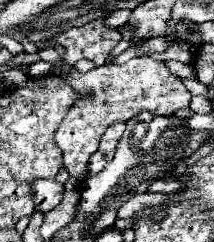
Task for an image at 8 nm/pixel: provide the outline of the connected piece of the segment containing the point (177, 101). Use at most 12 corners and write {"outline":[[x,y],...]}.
{"outline":[[49,44],[78,100],[56,130],[64,168],[86,178],[114,122],[174,114],[190,92],[168,66],[136,56],[82,74]]}

